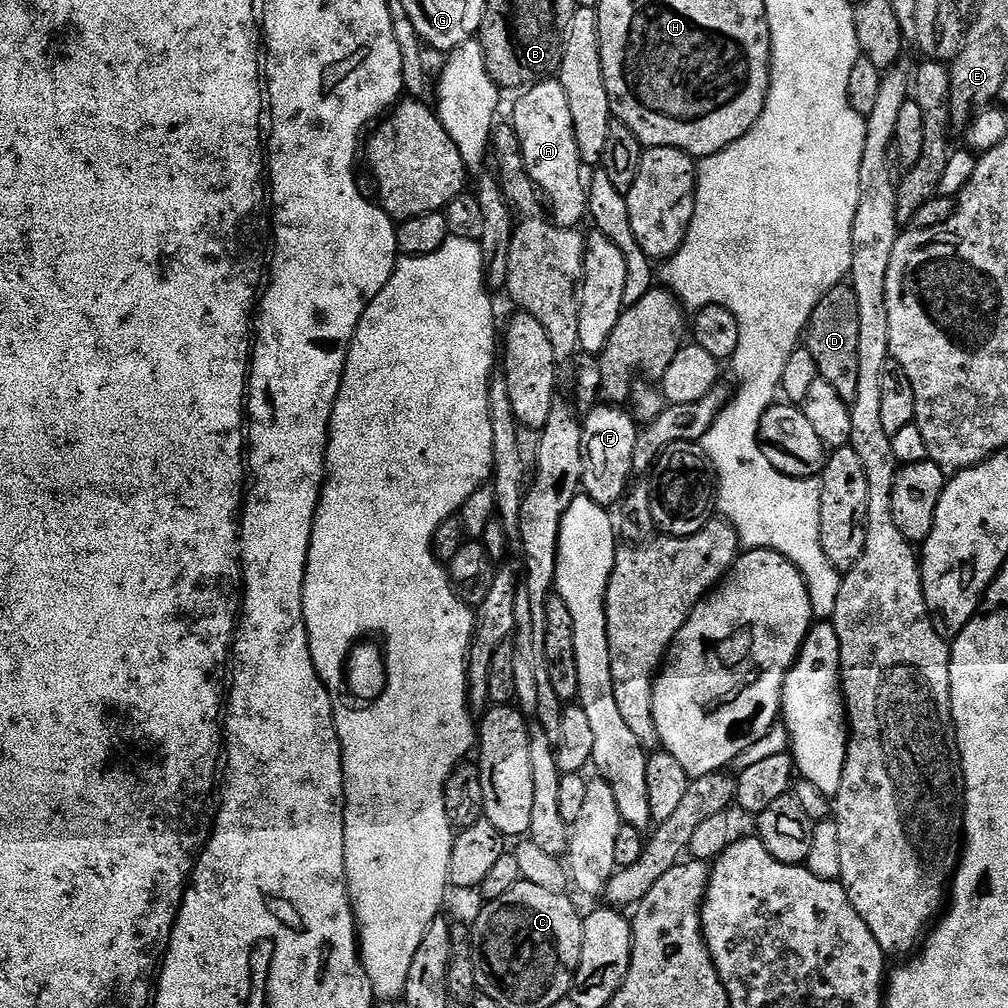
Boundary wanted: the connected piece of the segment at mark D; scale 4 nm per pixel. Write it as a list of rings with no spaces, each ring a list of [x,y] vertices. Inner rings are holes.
[[[847,283],[835,284],[814,306],[806,329],[806,347],[814,358],[819,379],[830,382],[839,397],[851,402],[858,394],[858,298],[854,298],[854,290]]]

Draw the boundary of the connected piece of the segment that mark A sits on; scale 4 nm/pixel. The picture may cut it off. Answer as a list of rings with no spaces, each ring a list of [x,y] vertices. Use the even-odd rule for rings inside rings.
[[[553,78],[523,89],[519,96],[520,101],[512,108],[510,123],[520,139],[526,170],[546,200],[548,195],[552,223],[558,228],[579,229],[588,216],[588,190],[586,176],[580,173],[582,161],[574,138],[574,118],[570,118],[566,90],[562,90],[559,79]]]

